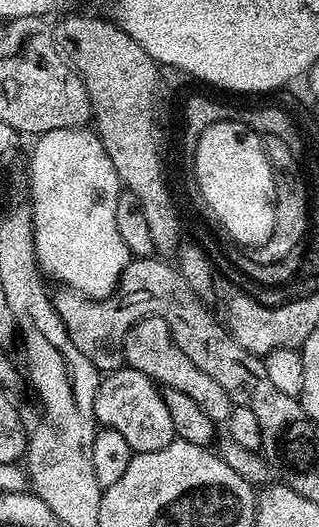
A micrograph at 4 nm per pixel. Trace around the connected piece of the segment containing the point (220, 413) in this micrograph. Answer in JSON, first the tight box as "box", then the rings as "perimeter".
{"box":[123,318,233,424],"perimeter":[[[142,318],[133,326],[127,334],[127,339],[123,341],[123,361],[130,369],[141,372],[160,387],[168,386],[177,388],[177,392],[185,392],[185,396],[190,396],[203,409],[205,416],[209,416],[209,420],[223,424],[231,415],[233,404],[225,393],[225,388],[221,388],[217,380],[205,376],[205,372],[201,372],[201,368],[197,368],[197,364],[193,364],[193,360],[189,360],[189,356],[181,352],[181,348],[177,348],[169,324],[165,324],[165,320]]]}

